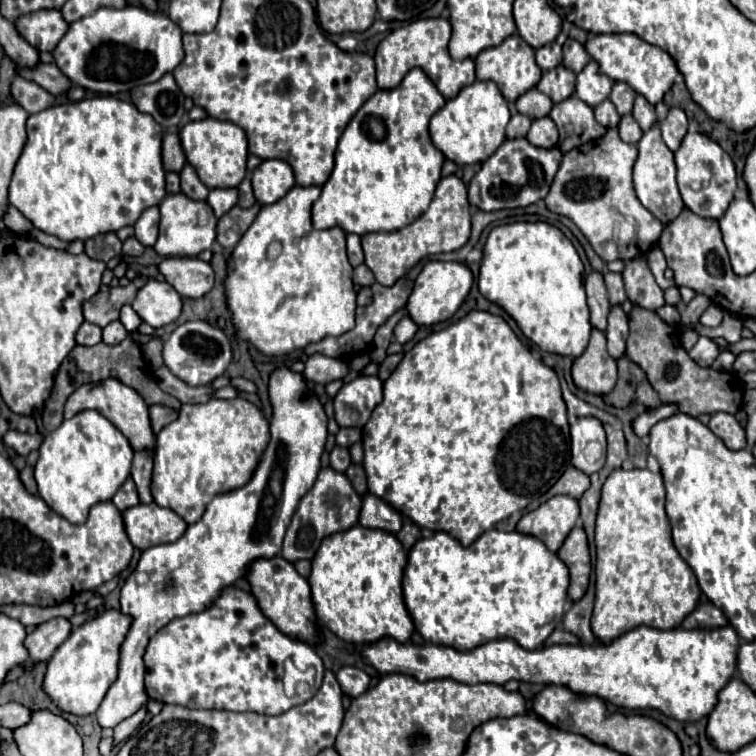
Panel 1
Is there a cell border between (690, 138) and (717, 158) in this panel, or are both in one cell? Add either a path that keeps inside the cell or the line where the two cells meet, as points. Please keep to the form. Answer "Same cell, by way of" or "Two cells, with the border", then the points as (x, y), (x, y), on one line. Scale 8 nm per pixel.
Same cell, by way of (699, 149)

